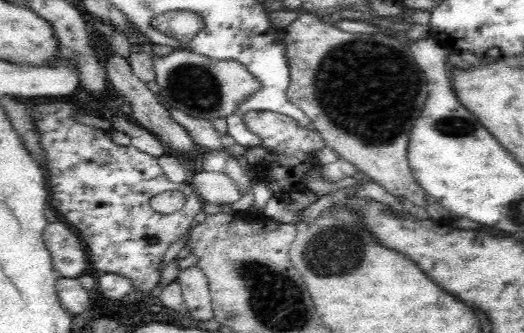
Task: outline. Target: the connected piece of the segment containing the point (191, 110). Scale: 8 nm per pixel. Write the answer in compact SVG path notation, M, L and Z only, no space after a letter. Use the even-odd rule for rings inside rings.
M193 51L155 56L153 59L155 85L166 102L196 119L215 122L220 117L228 117L237 105L258 89L258 81L237 61L217 61L198 55Z

